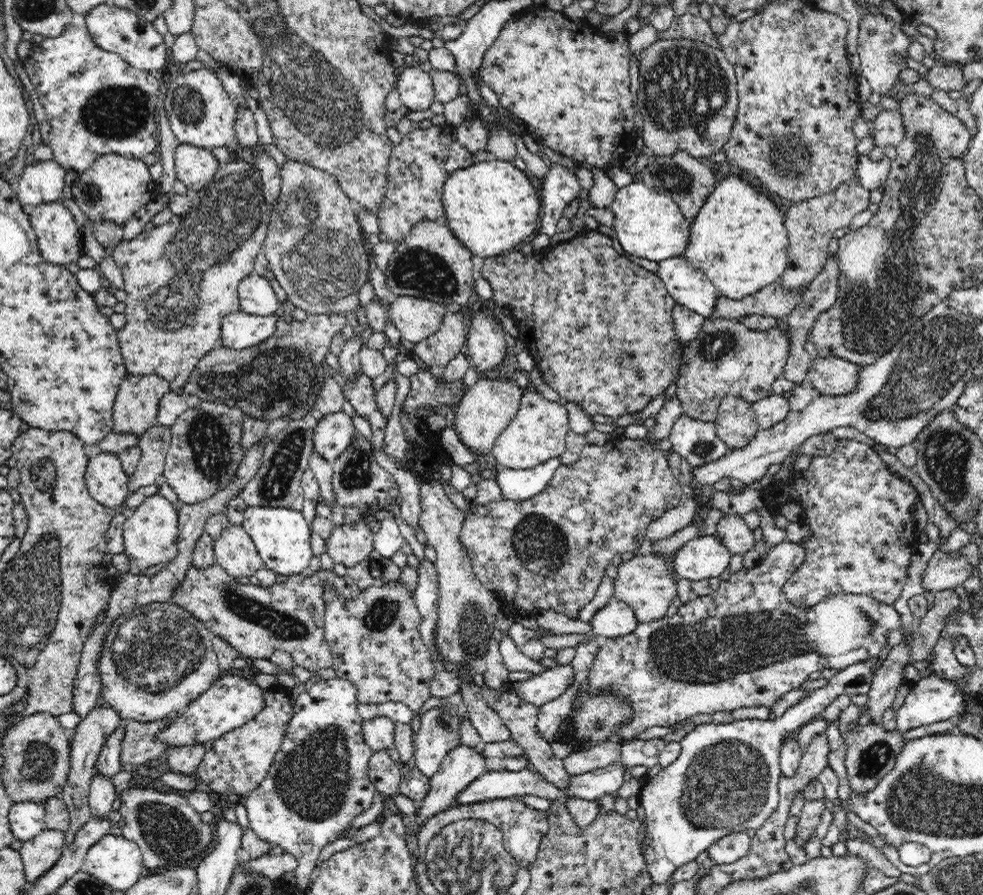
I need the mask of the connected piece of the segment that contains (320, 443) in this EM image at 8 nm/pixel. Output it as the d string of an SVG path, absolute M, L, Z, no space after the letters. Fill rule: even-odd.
M340 411L314 423L314 449L328 461L336 461L358 438L358 419Z

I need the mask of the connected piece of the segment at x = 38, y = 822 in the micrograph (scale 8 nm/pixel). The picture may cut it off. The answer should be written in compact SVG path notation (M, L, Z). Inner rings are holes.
M17 802L9 806L9 823L15 838L22 841L34 838L47 828L45 805L36 802Z

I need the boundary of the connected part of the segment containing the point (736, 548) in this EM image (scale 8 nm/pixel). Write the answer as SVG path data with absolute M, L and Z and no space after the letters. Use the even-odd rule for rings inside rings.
M725 514L717 522L716 536L732 554L746 554L755 547L753 530L748 527L743 516Z

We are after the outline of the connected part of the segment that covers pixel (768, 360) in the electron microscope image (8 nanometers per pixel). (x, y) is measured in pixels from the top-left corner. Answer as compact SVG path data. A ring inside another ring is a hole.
M706 318L697 337L684 346L675 394L684 413L694 420L715 421L721 400L728 395L755 403L768 397L772 383L783 376L790 339L778 329L757 331L740 321Z

